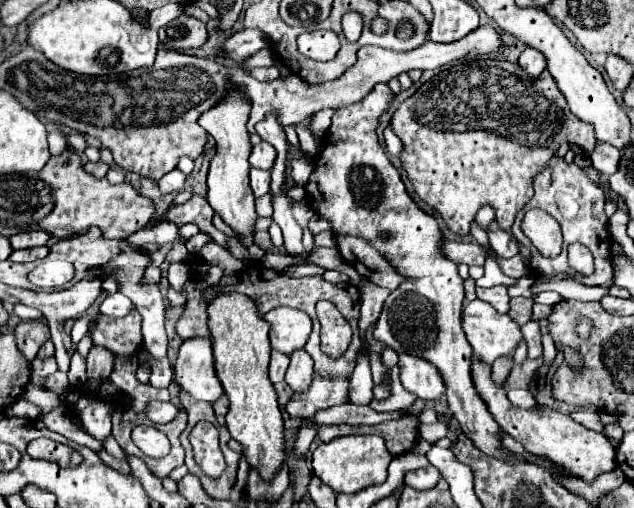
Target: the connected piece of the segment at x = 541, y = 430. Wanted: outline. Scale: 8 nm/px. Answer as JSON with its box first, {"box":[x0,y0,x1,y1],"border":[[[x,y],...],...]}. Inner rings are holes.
{"box":[471,356,617,482],"border":[[[473,356],[471,376],[473,376],[473,384],[475,384],[477,394],[483,398],[489,412],[493,414],[493,418],[501,426],[501,430],[507,432],[511,438],[515,438],[519,444],[523,444],[527,452],[545,454],[549,460],[563,466],[571,474],[577,474],[585,482],[591,482],[601,472],[611,472],[611,468],[617,466],[615,464],[615,450],[603,434],[593,432],[593,430],[577,424],[569,416],[559,414],[551,408],[543,408],[543,406],[535,406],[531,410],[515,408],[509,402],[507,392],[503,388],[497,388],[497,384],[491,380],[491,364],[485,364],[483,360]]]}

